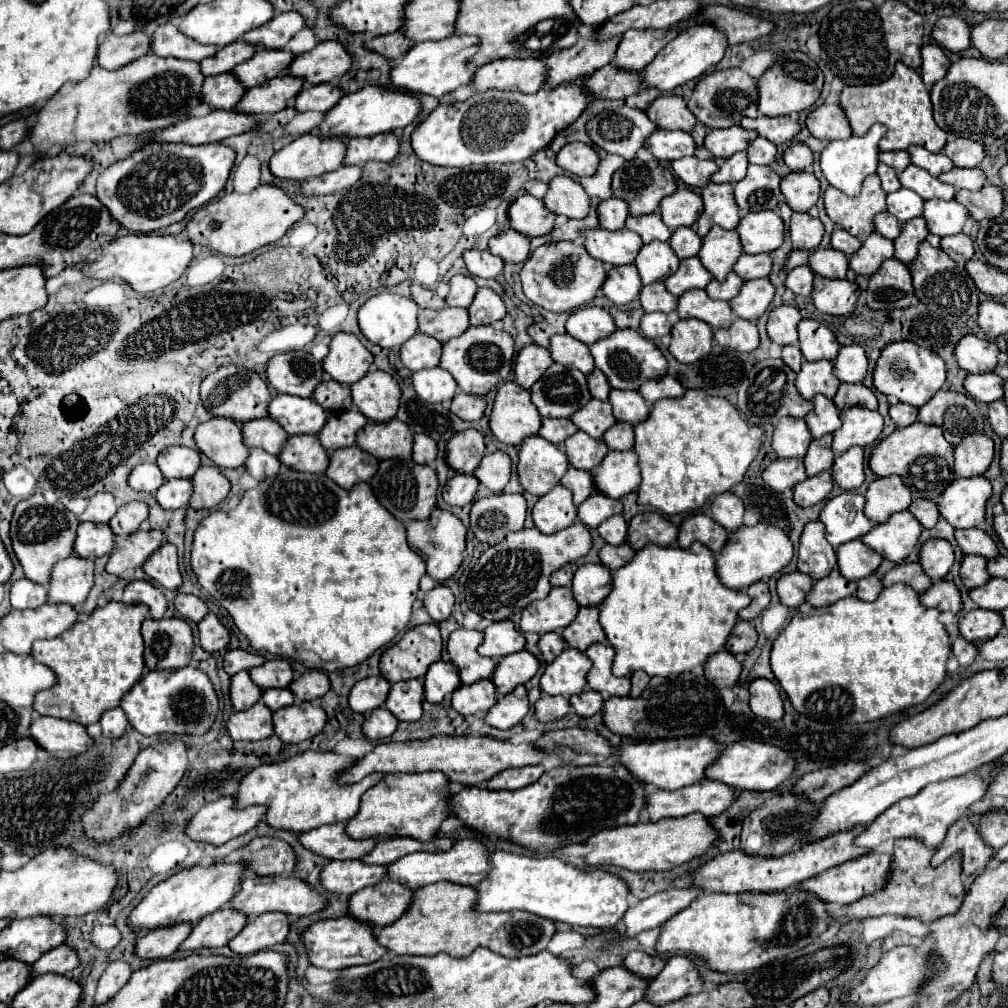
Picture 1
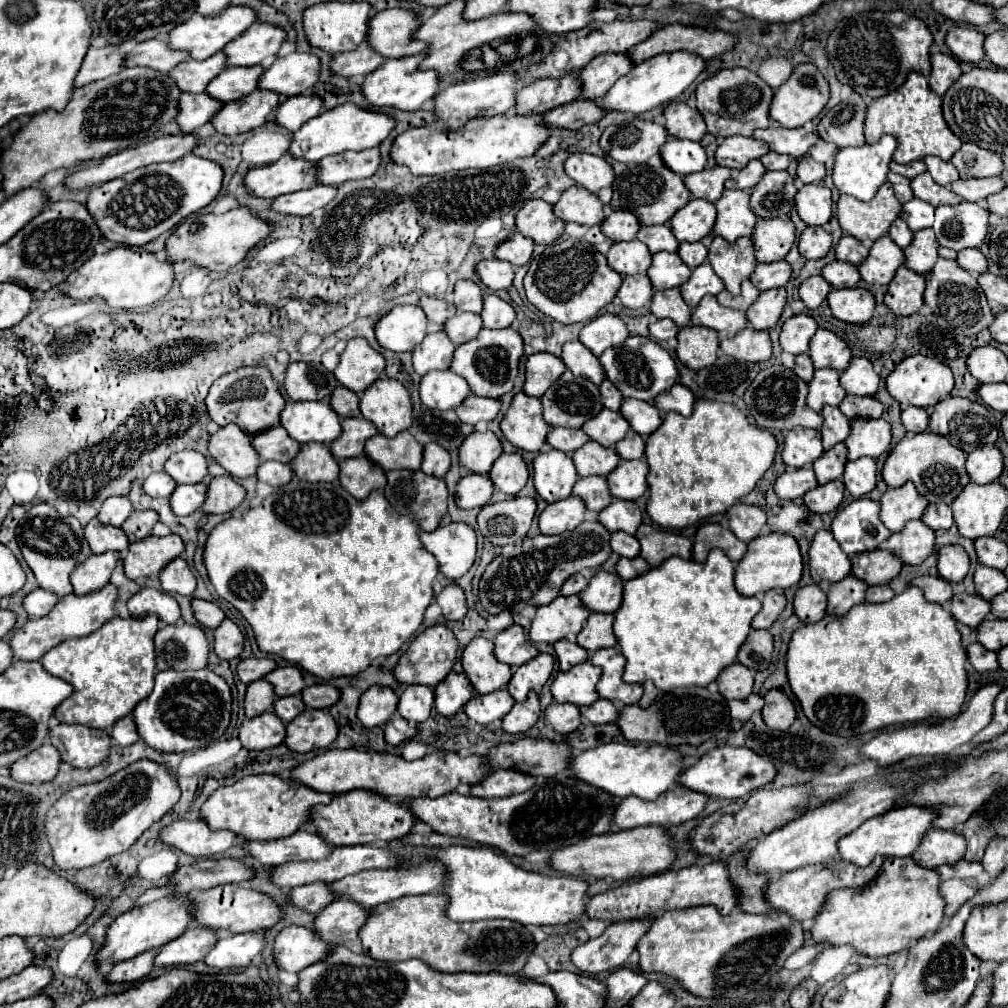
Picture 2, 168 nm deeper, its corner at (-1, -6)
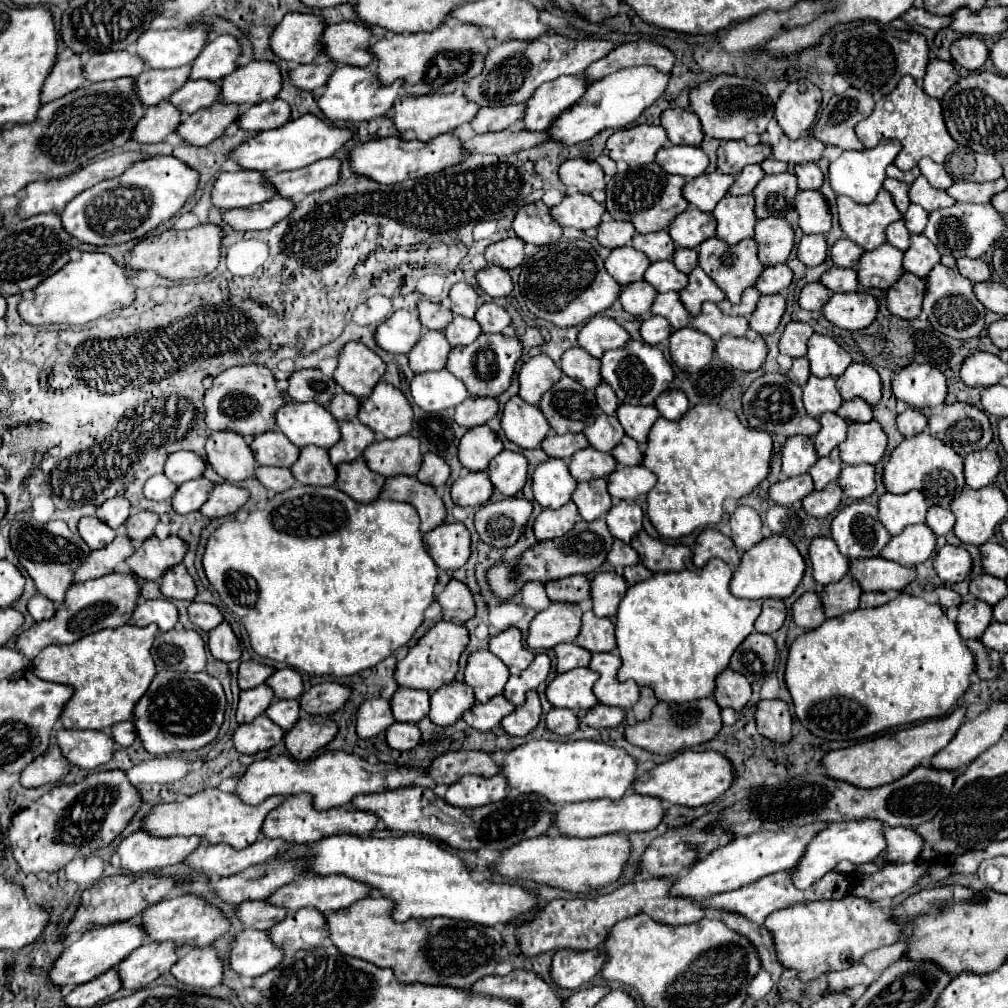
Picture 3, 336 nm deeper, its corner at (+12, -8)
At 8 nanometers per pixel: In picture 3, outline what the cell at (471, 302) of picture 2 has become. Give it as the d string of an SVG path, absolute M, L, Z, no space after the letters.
M458 282L452 286L450 300L452 300L452 312L466 318L474 318L478 302L480 302L478 292L466 282Z

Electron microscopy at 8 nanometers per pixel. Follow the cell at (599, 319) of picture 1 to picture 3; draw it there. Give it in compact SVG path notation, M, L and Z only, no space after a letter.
M606 316L590 318L578 334L578 346L582 346L594 358L602 358L608 350L622 348L628 340L630 334L616 320Z

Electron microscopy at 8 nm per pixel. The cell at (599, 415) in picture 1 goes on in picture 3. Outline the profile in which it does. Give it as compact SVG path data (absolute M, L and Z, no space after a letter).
M600 414L596 418L596 422L584 430L584 436L600 452L610 452L616 444L620 444L620 440L624 436L624 428L620 426L616 416Z

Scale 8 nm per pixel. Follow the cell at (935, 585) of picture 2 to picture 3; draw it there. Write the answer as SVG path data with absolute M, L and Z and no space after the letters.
M936 588L936 594L938 594L938 602L942 608L958 608L962 604L962 598L958 592L954 592L952 588Z

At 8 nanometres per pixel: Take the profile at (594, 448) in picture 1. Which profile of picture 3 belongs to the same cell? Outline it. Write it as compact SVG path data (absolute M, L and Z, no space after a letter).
M592 446L576 452L570 460L570 472L578 482L592 478L606 478L612 470L616 470L618 462L610 454L604 454Z

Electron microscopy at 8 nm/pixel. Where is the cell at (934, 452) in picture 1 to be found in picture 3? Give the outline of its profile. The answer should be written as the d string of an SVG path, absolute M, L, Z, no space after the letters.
M922 432L914 438L904 438L902 444L892 452L884 466L884 486L892 494L904 494L908 490L924 492L928 502L948 508L956 496L966 488L962 456L948 448L942 440L936 440L928 432Z

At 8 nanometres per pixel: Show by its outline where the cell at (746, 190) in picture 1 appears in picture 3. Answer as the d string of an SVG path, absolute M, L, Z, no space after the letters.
M784 172L784 174L772 174L760 180L760 184L754 188L756 196L756 216L758 218L784 218L788 210L794 208L798 184L796 174Z

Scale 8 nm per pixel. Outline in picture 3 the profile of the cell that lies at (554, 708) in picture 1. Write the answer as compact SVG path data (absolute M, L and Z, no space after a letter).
M552 708L546 714L546 728L560 736L570 736L578 728L578 716L572 710L560 710Z

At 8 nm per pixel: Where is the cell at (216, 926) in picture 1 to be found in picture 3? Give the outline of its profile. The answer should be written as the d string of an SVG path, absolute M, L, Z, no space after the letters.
M146 940L118 964L122 988L140 990L152 984L158 976L168 972L176 964L176 960L176 946L172 942L156 944Z

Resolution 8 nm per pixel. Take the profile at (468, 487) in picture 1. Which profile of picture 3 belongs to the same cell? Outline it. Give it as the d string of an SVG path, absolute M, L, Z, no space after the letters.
M468 472L452 484L452 500L458 506L482 506L494 494L488 472Z

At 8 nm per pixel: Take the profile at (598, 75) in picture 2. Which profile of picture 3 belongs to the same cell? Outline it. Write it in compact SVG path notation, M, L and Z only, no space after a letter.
M560 76L560 80L542 84L528 100L522 116L524 130L542 130L566 108L578 102L586 92L586 82L580 76Z

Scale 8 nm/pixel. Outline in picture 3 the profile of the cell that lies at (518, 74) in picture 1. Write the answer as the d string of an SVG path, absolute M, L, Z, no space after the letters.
M460 90L452 94L428 94L428 96L398 96L396 104L392 108L392 120L394 128L398 130L398 136L404 140L432 140L440 134L452 132L464 122L470 122L478 112L478 104L464 98Z

